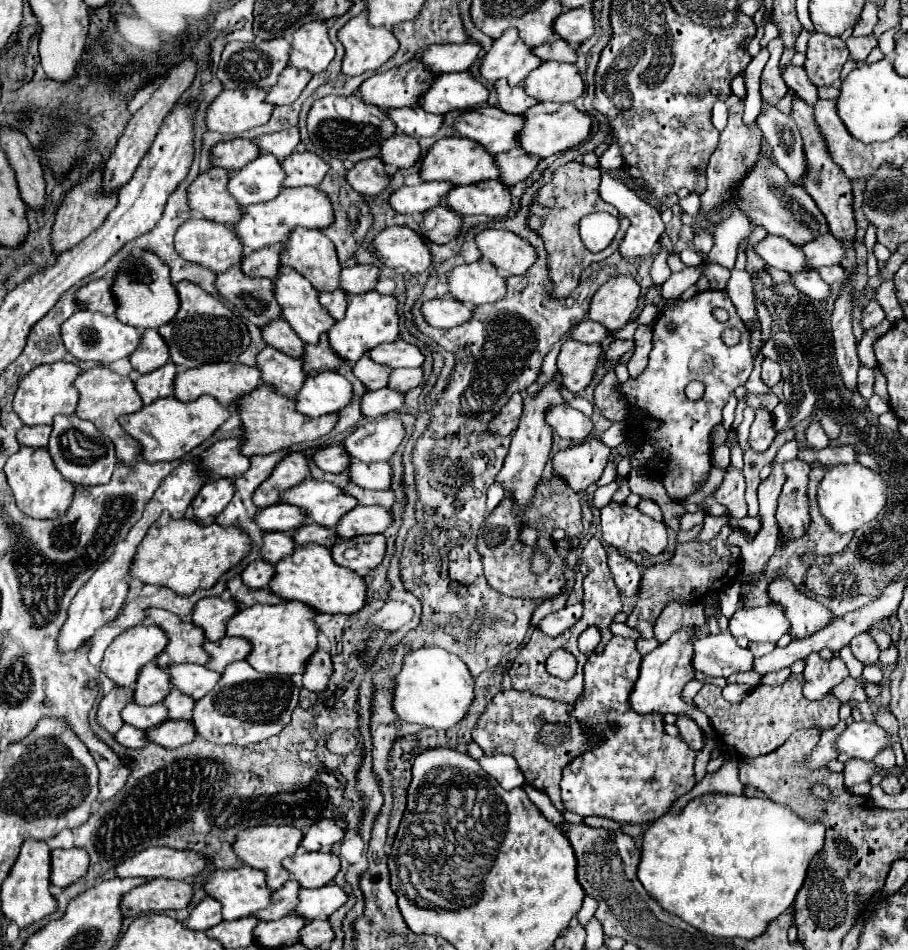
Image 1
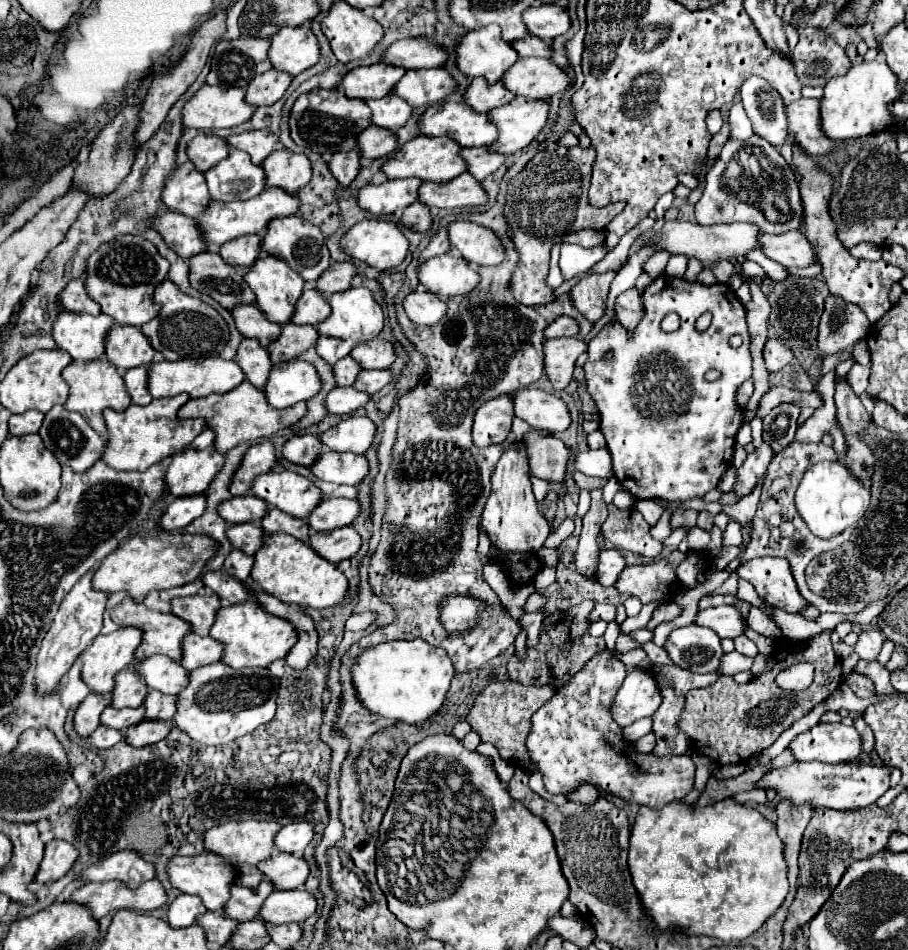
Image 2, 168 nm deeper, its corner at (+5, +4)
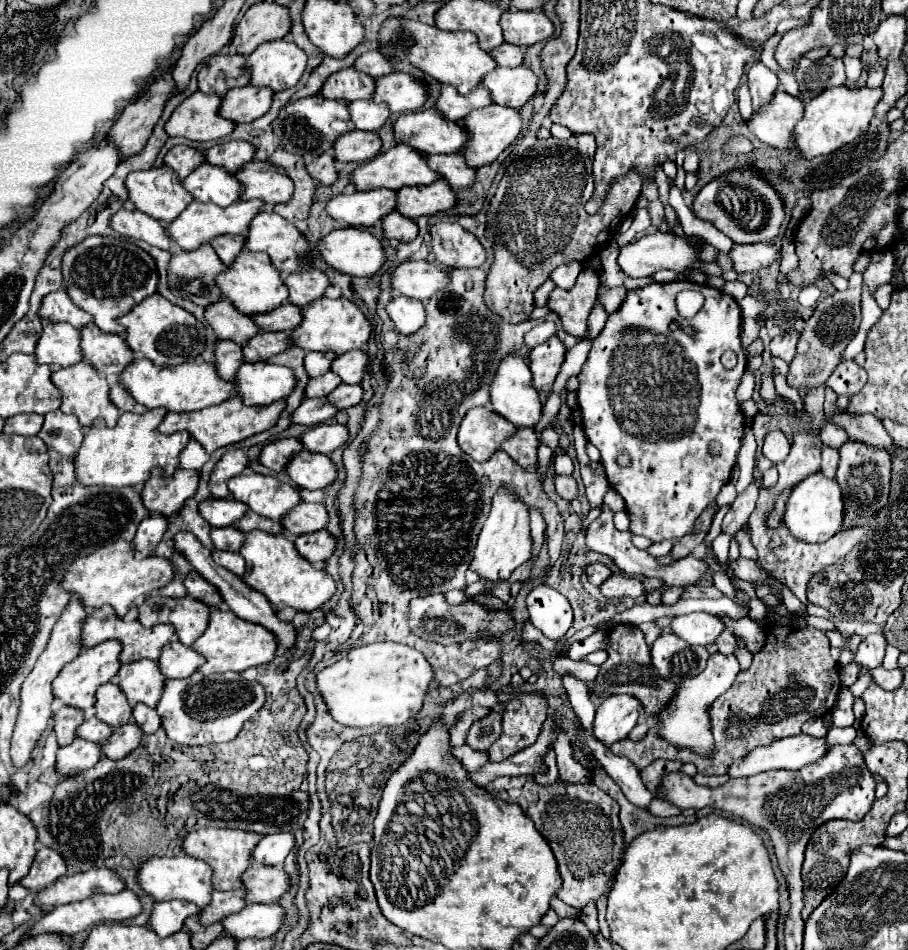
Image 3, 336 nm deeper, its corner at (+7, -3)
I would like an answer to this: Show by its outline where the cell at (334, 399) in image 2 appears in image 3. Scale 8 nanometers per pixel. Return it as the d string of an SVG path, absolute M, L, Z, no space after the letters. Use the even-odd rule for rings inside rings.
M312 398L312 400L302 400L302 404L294 410L292 414L292 424L302 424L302 426L316 426L320 422L330 420L338 410L326 400L326 398Z

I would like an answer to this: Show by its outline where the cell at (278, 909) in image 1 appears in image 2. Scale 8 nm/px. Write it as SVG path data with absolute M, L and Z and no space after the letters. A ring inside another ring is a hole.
M266 879L258 887L254 887L254 889L234 885L232 897L226 903L226 907L224 907L226 917L232 917L232 919L236 919L240 923L256 919L258 917L258 909L262 909L262 901L266 901L266 897L272 891L276 891L276 889Z

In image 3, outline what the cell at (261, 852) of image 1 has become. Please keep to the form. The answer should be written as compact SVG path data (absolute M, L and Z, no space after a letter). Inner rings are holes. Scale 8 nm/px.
M200 828L200 830L190 832L184 838L182 850L188 856L200 858L210 864L210 868L214 870L214 876L212 876L214 890L234 890L234 888L240 888L240 876L248 868L250 858L252 858L252 850L258 840L260 840L260 836L254 832L230 830L230 828Z

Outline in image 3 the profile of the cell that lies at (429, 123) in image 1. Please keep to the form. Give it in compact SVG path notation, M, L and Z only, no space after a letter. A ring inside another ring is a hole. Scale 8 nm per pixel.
M356 100L348 104L348 112L358 130L374 132L378 130L390 116L390 110L384 104L376 104L372 100Z

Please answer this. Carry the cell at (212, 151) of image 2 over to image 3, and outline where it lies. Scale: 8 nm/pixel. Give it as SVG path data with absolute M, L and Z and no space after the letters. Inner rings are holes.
M174 146L166 156L164 156L166 166L170 166L180 180L184 180L190 172L194 172L194 168L198 168L200 164L204 164L204 154L198 152L196 148L190 146Z

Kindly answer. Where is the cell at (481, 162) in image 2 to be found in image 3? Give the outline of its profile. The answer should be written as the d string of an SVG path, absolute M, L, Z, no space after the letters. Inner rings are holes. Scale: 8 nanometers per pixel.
M432 154L426 156L428 166L438 172L454 190L456 188L468 188L474 184L476 170L468 168L464 158L460 154Z

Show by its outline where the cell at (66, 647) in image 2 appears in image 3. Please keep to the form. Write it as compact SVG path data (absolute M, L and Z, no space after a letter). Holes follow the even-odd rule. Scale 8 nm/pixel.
M74 600L72 604L66 606L66 610L62 612L60 620L56 622L54 630L52 630L52 638L46 646L46 650L40 654L34 670L28 674L28 678L22 684L22 706L20 706L20 714L14 726L14 734L10 740L10 758L12 764L16 768L26 766L32 758L34 758L34 750L38 748L38 740L42 736L42 732L48 726L48 720L52 718L52 682L58 676L58 672L80 654L80 632L82 632L82 620L86 618L86 608L82 606L80 600Z

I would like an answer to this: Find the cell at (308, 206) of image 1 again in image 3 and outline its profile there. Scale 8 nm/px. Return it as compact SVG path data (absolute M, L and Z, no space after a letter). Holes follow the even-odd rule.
M238 200L236 204L230 204L228 208L220 208L218 204L204 204L204 202L192 202L188 208L172 222L166 224L166 232L170 240L180 248L180 250L196 250L202 242L210 242L216 236L222 234L246 234L252 218L262 212L262 202L260 200Z

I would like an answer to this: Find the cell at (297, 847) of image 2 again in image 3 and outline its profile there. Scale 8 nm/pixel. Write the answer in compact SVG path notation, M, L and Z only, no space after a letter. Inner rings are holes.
M290 832L268 834L256 844L256 848L252 852L252 860L266 864L266 866L280 868L284 858L290 854L292 846L294 846L294 836Z

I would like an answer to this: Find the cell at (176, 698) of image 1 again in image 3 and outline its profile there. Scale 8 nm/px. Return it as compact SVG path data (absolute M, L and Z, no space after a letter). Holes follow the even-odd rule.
M136 704L132 708L132 718L144 734L154 734L160 728L160 716L154 708L148 708L144 704Z

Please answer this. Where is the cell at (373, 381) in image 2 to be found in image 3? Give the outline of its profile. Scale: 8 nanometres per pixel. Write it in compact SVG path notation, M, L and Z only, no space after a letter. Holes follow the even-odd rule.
M340 384L340 388L334 388L330 396L326 396L328 402L334 408L350 408L354 404L358 404L362 400L362 388L358 384L350 386L350 384Z

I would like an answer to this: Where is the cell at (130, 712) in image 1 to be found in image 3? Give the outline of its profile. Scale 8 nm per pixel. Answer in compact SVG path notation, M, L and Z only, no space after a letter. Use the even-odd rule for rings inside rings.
M88 718L80 724L80 730L76 732L80 738L90 740L90 742L98 742L102 744L102 740L108 740L108 736L112 734L112 728L104 722L100 722L98 718Z

